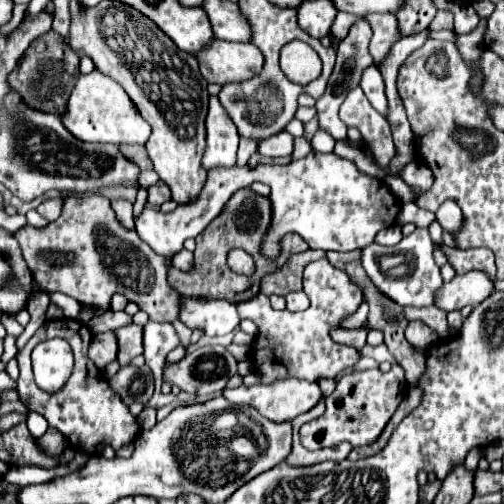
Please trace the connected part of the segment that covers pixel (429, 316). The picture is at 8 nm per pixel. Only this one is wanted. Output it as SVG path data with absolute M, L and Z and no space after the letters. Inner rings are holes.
M407 306L403 308L403 316L409 318L409 322L419 320L423 324L427 324L431 330L435 330L439 336L447 334L447 314L443 310L437 310L435 306L427 306L427 308L413 308Z

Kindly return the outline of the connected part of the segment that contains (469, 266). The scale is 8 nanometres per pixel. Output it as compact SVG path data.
M449 246L441 248L451 266L457 270L457 274L465 274L469 270L481 270L489 276L491 282L497 280L495 276L495 258L493 258L493 252L491 250L485 250L485 248L479 248L479 250L453 250Z

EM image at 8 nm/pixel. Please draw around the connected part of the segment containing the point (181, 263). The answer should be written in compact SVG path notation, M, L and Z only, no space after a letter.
M179 250L177 254L173 254L171 264L179 270L189 270L189 266L193 266L193 254L189 250Z

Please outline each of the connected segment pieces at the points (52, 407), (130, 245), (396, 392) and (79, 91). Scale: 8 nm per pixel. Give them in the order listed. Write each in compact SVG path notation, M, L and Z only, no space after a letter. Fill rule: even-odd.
M61 318L61 320L47 320L35 334L33 338L17 352L17 362L19 362L19 370L21 376L17 380L17 394L19 400L31 410L37 412L41 416L47 418L47 422L57 428L75 450L81 452L89 452L93 454L101 454L101 450L105 448L105 444L111 444L115 450L119 450L121 446L129 444L131 440L135 440L135 436L139 434L139 424L137 418L129 412L129 408L123 404L121 396L117 396L113 392L113 388L109 386L109 382L105 380L105 376L99 376L97 366L89 360L87 356L87 348L91 342L91 330L87 324L79 322L79 320L69 320L69 318ZM49 338L65 338L75 354L75 370L73 370L73 378L67 382L65 390L61 390L61 394L45 394L43 390L37 390L37 384L33 382L33 370L31 370L31 350Z
M69 196L63 214L47 228L25 226L15 234L23 258L37 284L47 292L63 292L81 304L109 308L115 292L135 302L153 322L175 322L179 292L167 282L167 262L145 246L135 230L123 228L105 196Z
M361 356L356 366L349 368L361 370L345 374L337 380L335 392L325 398L325 406L327 406L325 414L301 426L303 446L307 446L309 450L319 450L327 446L337 446L341 442L349 442L353 448L357 448L357 446L369 446L377 442L389 418L393 416L393 412L397 410L397 406L407 394L407 382L399 364L393 364L389 372L381 372L379 368L376 368L378 366L374 359ZM372 368L373 370L369 370ZM355 394L361 394L361 400Z
M93 70L87 76L81 74L77 78L61 122L81 142L145 144L151 134L149 124L141 118L141 114L137 114L137 108L131 104L131 98L125 94L125 90L113 78L101 74L99 70Z

